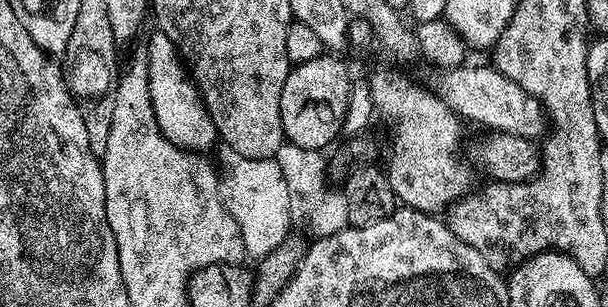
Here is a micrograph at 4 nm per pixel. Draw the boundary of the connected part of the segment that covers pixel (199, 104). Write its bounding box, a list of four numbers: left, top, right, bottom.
[144,30,218,152]

